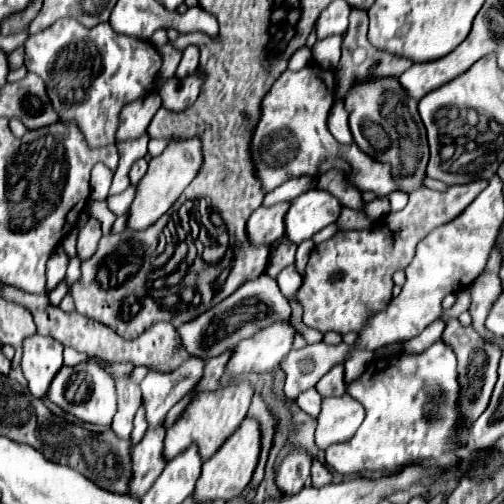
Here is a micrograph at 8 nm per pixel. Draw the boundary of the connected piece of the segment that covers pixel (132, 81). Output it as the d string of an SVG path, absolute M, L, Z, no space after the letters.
M61 19L49 29L29 35L23 47L27 71L45 81L47 95L61 121L75 119L91 147L115 143L119 111L127 103L153 93L161 67L161 55L151 43L119 35L109 23L87 29L73 19Z

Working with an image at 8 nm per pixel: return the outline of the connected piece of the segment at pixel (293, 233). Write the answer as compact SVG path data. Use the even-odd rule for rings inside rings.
M309 189L291 201L289 213L285 217L285 235L293 243L311 239L323 227L335 223L341 215L341 203L327 191Z

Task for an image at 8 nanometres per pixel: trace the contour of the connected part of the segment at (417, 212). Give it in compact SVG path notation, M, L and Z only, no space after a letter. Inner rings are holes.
M487 179L471 181L467 185L447 187L443 193L421 187L409 195L409 205L403 211L389 213L373 229L339 231L333 239L315 245L305 267L303 283L295 295L297 303L303 307L303 323L321 333L359 333L369 315L379 313L389 305L393 291L391 275L411 263L417 243L429 231L449 223L469 207L487 183Z

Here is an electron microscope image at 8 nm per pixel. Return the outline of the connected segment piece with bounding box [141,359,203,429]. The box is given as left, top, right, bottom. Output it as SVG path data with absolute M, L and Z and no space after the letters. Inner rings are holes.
M187 359L181 363L181 367L169 373L149 371L149 375L141 381L143 405L147 409L149 429L161 425L169 409L177 401L181 401L181 397L189 395L197 387L197 381L201 381L201 377L203 377L201 359Z

